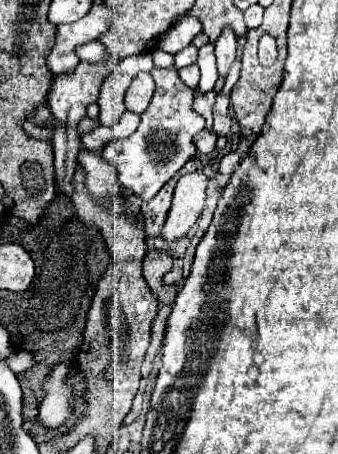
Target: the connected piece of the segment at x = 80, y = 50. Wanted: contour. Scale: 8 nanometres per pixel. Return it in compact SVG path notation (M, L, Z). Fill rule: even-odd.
M101 41L85 43L85 45L77 47L77 55L79 55L81 61L89 61L89 63L97 63L97 61L107 61L109 59L109 51L107 51L107 47L103 47Z

